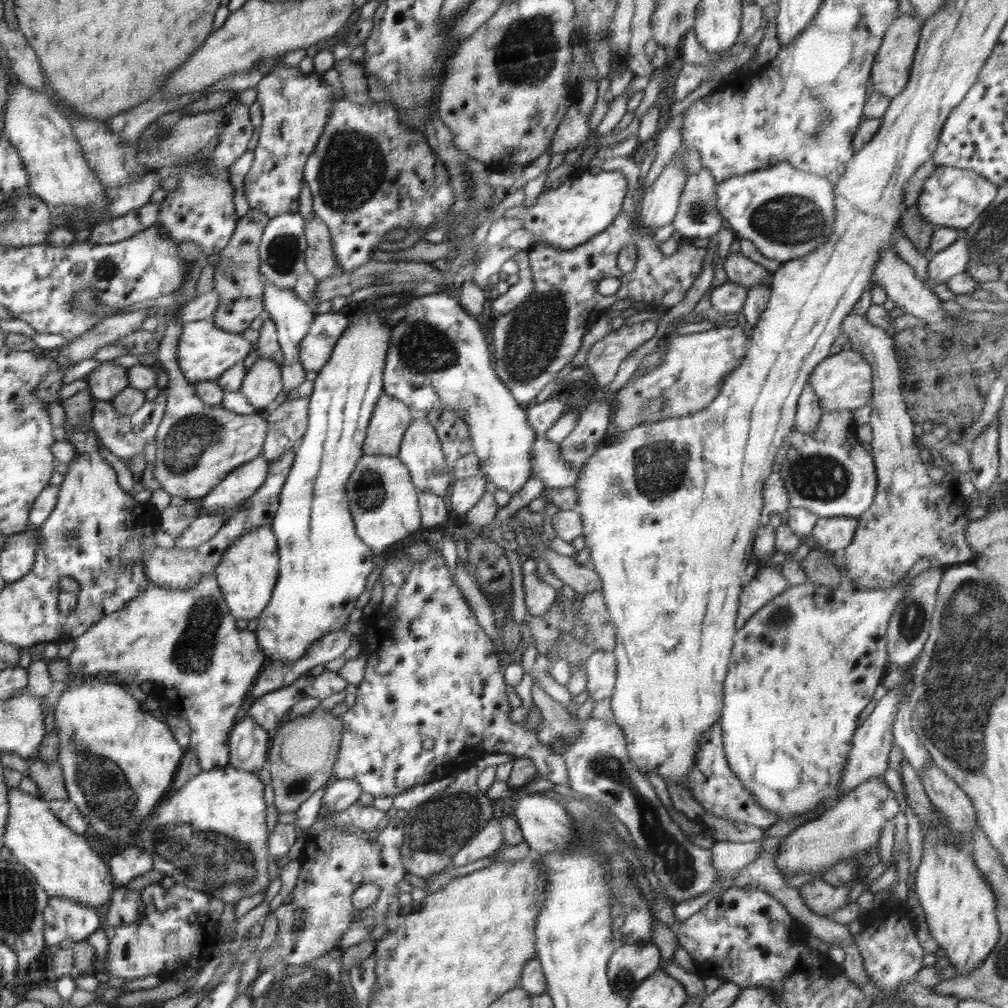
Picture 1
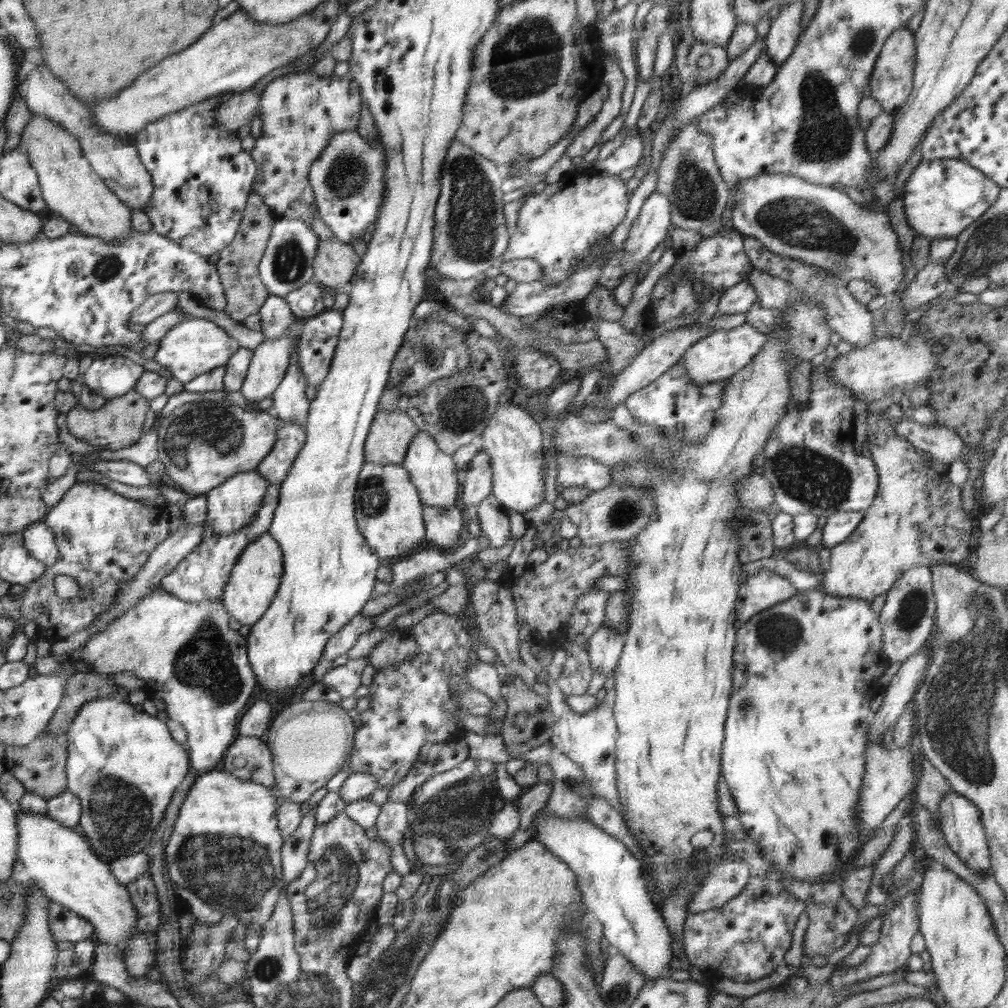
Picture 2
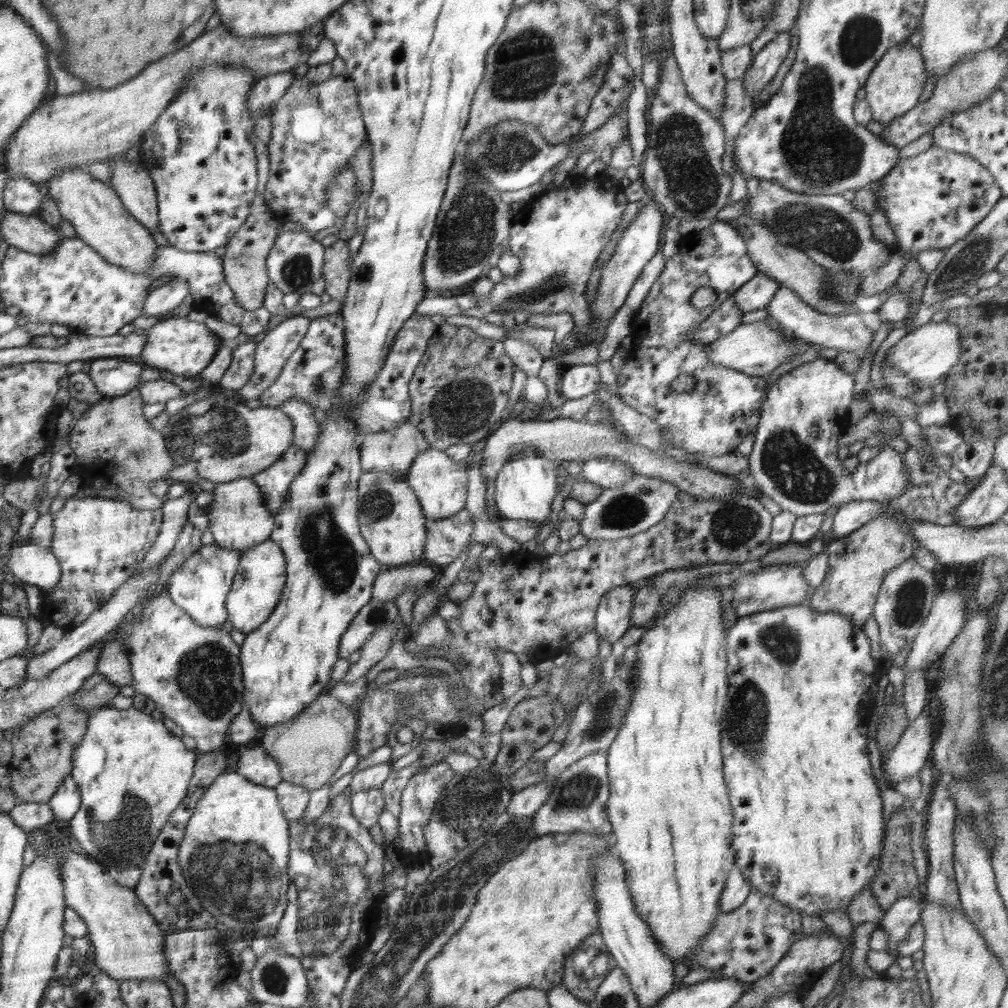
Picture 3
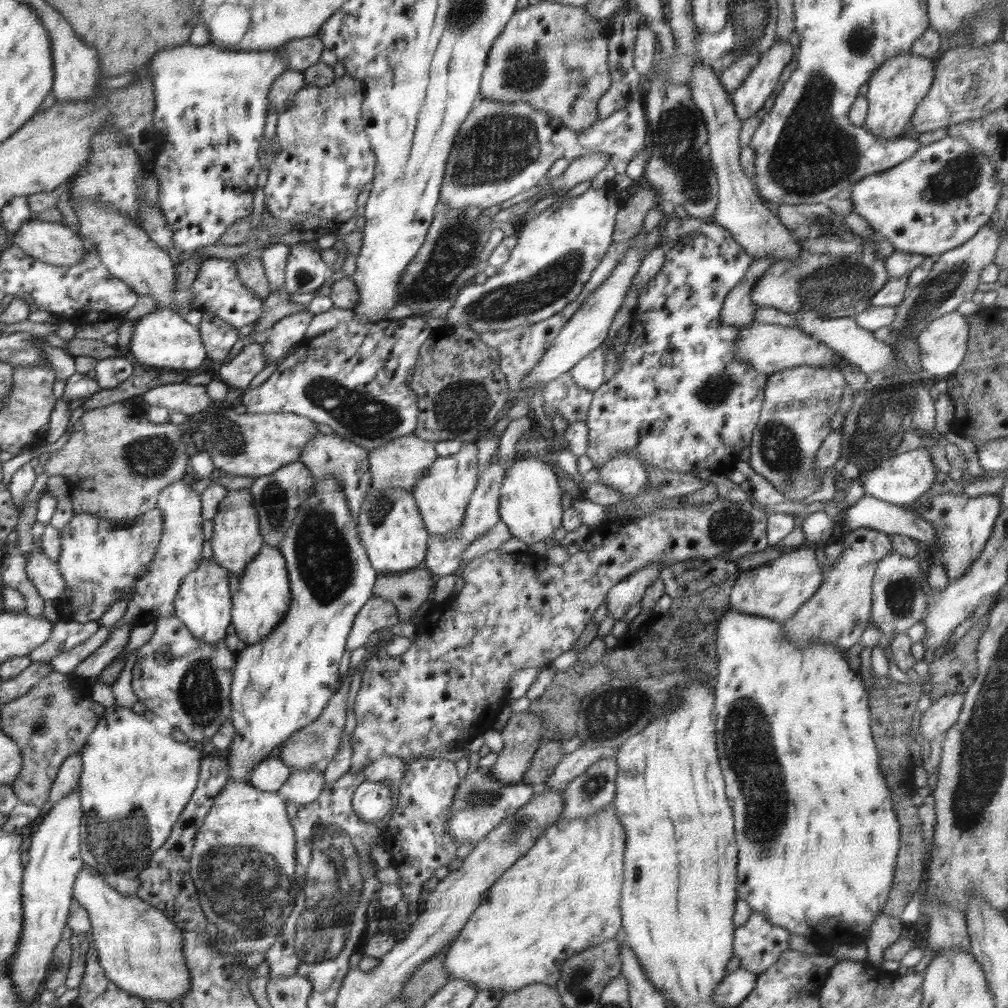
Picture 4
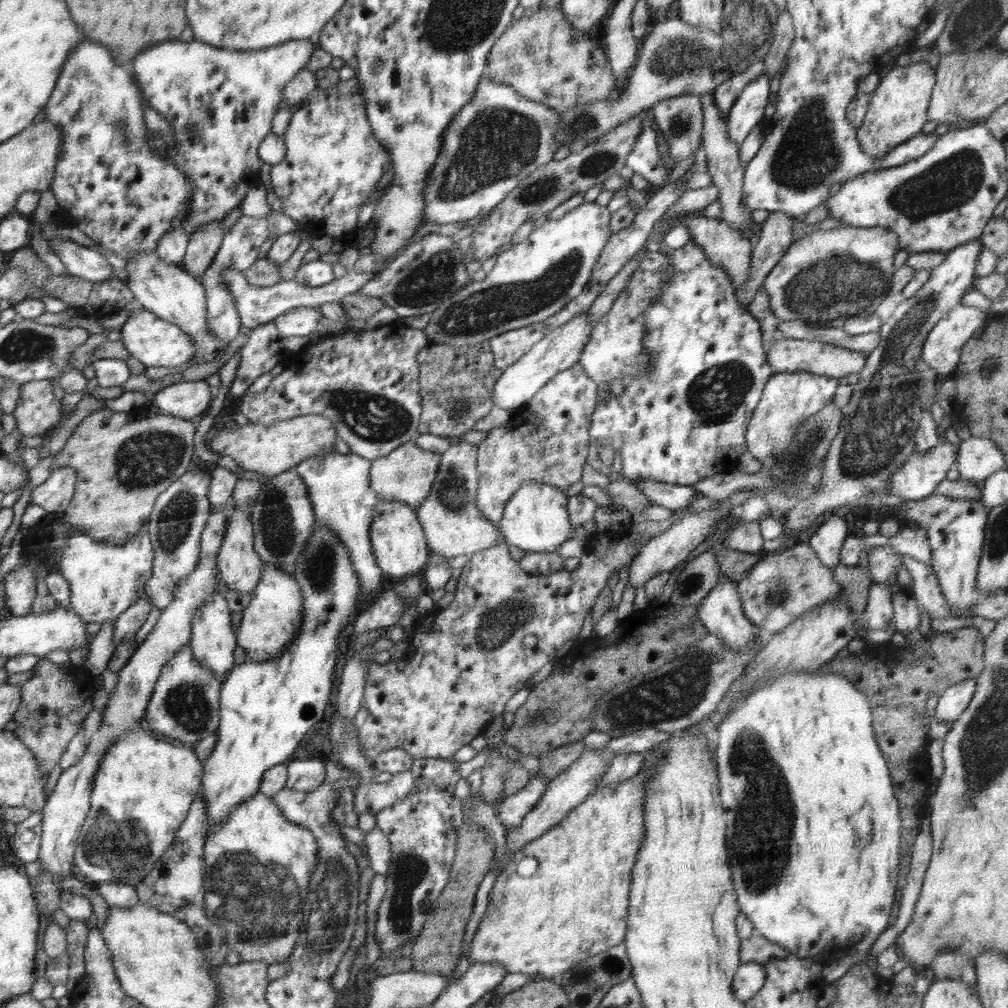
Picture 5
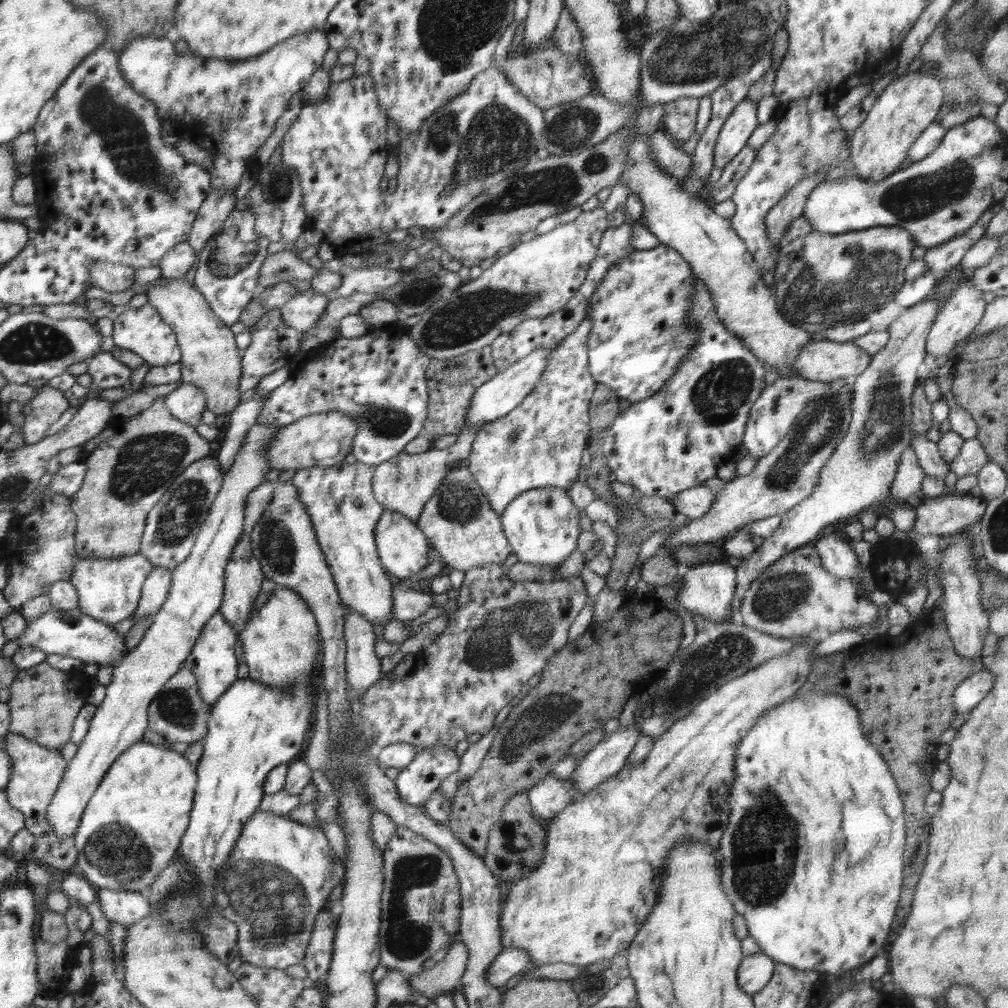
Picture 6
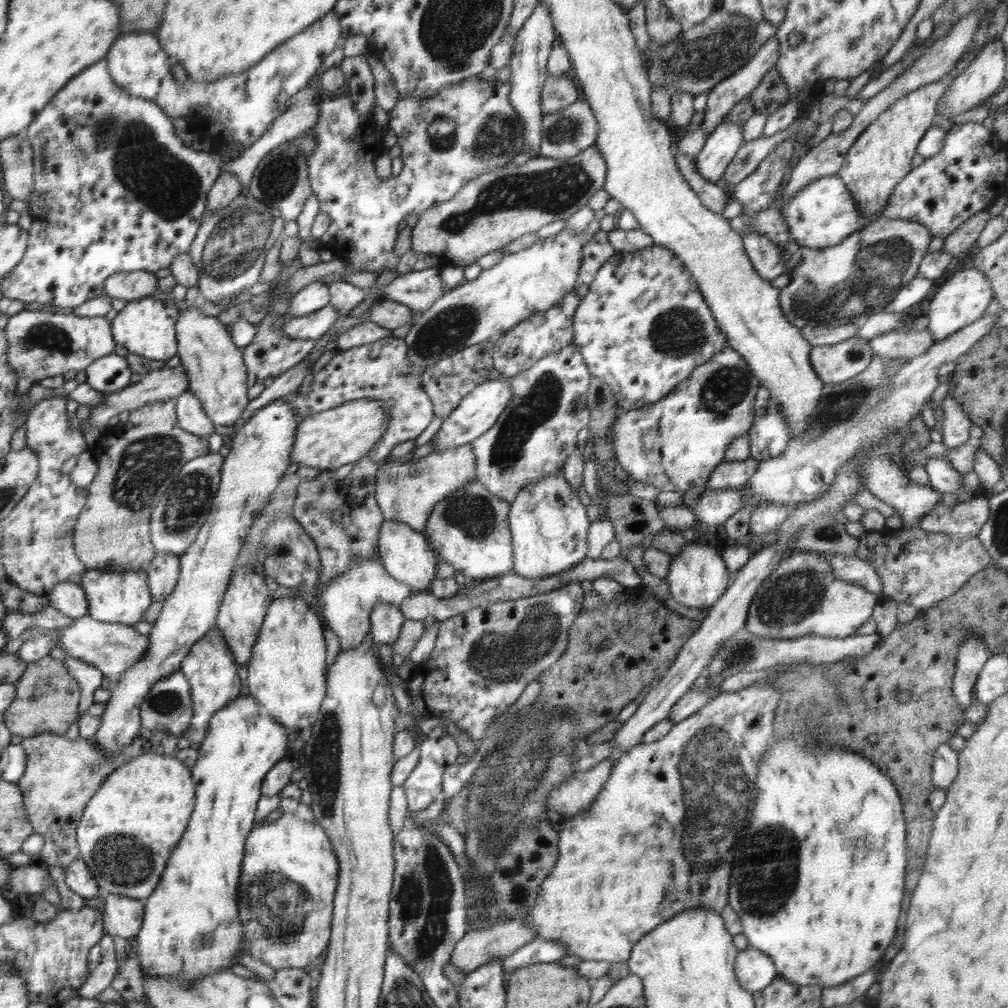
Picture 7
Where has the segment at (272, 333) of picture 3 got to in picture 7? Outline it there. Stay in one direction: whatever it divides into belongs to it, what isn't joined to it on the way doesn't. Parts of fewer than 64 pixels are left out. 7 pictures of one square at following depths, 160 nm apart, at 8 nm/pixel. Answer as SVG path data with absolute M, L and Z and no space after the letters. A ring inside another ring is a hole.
M316 281L292 296L287 312L289 317L306 316L320 310L328 303L329 284Z

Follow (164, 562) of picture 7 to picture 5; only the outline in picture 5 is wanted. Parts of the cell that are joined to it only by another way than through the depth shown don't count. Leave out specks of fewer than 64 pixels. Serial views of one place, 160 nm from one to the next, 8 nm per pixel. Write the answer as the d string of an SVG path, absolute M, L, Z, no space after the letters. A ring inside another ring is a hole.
M140 598L136 603L132 603L123 615L118 616L118 619L114 622L113 643L115 646L136 636L152 608L152 602Z

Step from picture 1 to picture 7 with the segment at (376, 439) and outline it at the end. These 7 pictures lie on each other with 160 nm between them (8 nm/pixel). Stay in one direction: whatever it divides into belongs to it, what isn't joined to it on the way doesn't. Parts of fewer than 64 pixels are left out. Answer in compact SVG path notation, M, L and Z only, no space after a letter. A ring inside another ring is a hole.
M465 444L444 452L432 452L413 461L410 457L380 464L375 481L375 499L385 521L398 520L422 532L434 507L451 492L477 480L473 446Z

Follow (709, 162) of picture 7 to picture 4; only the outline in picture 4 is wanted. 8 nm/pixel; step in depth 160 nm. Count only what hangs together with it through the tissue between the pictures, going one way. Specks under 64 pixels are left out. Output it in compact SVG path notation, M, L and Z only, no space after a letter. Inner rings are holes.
M776 40L766 52L760 55L752 73L749 73L746 81L731 96L737 121L744 123L764 107L782 73L787 73L786 64L792 60L793 54L794 48L788 40Z

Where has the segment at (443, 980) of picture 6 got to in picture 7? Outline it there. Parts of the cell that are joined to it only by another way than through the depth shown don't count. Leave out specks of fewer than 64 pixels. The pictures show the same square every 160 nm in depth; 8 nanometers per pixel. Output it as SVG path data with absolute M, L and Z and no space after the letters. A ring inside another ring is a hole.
M499 919L491 927L480 930L468 930L467 933L457 941L451 954L450 964L454 964L460 972L468 974L476 970L481 964L488 964L491 960L499 958L504 960L515 950L522 948L525 944L537 938L536 931L522 919Z

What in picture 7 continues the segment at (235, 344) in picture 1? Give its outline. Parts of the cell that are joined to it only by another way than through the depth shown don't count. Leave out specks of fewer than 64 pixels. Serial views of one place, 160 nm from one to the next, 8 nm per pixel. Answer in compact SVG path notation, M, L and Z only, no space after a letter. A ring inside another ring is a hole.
M152 297L127 302L112 321L116 344L124 346L129 353L167 362L178 355L178 333L175 326L179 320L179 311L180 308L175 304Z

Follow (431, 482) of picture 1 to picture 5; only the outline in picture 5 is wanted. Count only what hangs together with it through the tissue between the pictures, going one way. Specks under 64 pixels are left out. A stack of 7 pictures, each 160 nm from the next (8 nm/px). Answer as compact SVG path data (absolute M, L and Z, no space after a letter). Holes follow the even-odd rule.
M456 442L441 454L438 472L428 496L414 511L422 525L430 553L438 553L446 559L473 554L494 547L504 539L498 524L481 515L477 507L477 446Z

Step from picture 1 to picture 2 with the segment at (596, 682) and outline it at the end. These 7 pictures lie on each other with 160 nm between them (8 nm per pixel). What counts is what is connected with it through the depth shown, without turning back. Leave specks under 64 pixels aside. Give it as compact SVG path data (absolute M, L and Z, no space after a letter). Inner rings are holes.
M602 625L587 640L587 653L594 674L604 673L608 678L618 664L623 646L624 634L612 632L608 626Z

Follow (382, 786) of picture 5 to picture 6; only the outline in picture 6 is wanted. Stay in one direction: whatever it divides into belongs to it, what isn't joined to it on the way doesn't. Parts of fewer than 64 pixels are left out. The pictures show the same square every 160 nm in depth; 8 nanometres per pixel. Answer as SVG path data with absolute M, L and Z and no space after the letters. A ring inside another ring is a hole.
M448 745L417 751L410 765L394 780L400 798L409 805L422 807L440 782L458 770L460 757Z

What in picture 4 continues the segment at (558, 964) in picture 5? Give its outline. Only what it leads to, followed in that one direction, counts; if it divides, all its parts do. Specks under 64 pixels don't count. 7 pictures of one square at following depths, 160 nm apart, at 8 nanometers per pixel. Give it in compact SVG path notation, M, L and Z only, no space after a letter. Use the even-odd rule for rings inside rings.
M614 803L605 806L603 810L590 815L586 818L577 818L574 820L558 819L544 832L544 835L536 839L532 848L521 856L483 895L480 906L471 914L469 921L462 927L449 947L449 951L444 959L445 971L449 974L449 980L460 979L472 981L478 991L502 991L506 993L514 992L519 988L524 988L530 983L544 983L554 985L561 976L561 966L571 956L582 952L593 946L598 946L607 940L617 937L621 932L621 890L623 887L623 862L625 851L625 836L622 830L622 823L615 813Z

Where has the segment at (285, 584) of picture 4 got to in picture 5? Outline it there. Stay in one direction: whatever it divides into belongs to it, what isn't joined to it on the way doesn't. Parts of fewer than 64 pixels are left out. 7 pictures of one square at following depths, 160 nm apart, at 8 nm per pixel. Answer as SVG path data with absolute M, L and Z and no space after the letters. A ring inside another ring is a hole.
M264 563L262 579L255 587L255 592L250 593L252 598L250 603L242 611L242 622L238 626L240 648L245 650L245 656L249 660L264 662L272 660L275 656L282 654L291 642L299 635L300 628L303 627L303 603L304 596L298 582L292 575L284 570L276 569L276 566Z

